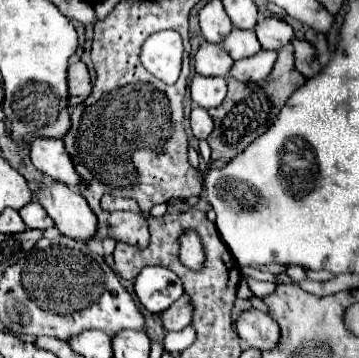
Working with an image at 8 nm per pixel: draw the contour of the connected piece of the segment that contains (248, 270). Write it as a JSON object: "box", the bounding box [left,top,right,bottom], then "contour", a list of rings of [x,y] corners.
{"box":[240,266,275,282],"contour":[[[250,266],[240,268],[242,276],[249,276],[259,281],[274,282],[275,275],[270,272],[262,272]]]}

